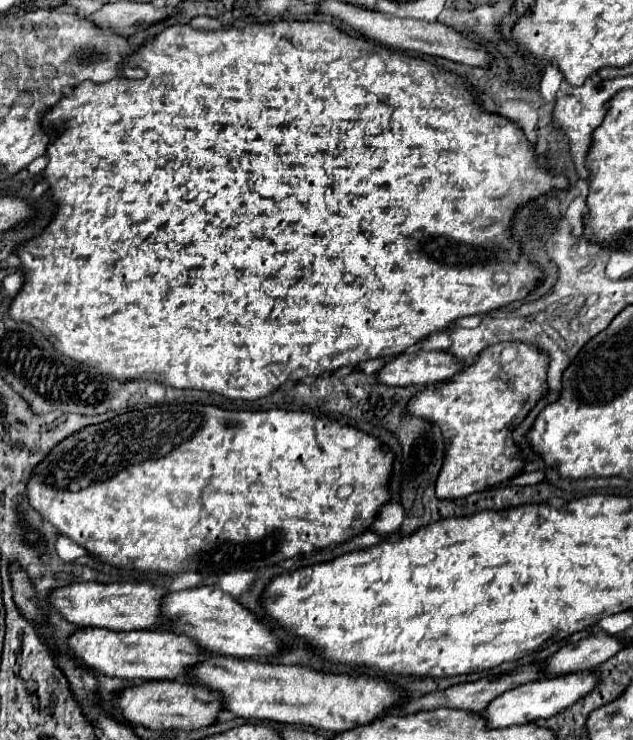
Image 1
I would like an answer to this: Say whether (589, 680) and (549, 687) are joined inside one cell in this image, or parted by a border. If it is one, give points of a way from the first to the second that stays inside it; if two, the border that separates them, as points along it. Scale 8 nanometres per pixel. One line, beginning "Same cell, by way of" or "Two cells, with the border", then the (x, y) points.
Same cell, by way of (581, 687)

